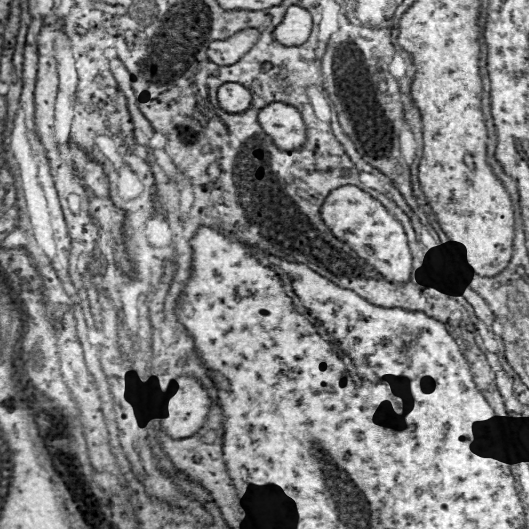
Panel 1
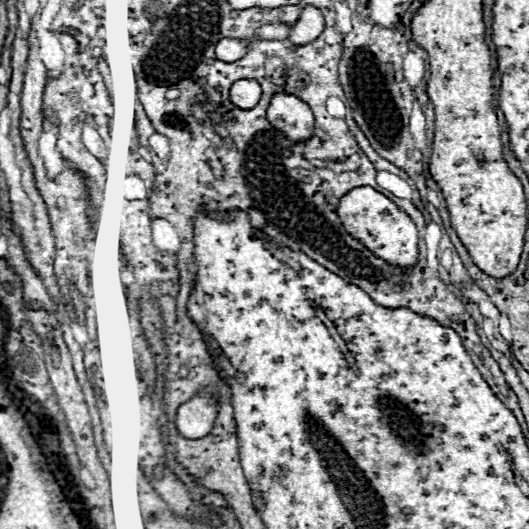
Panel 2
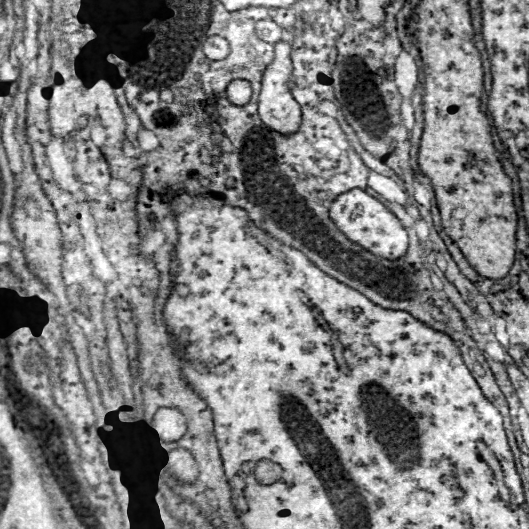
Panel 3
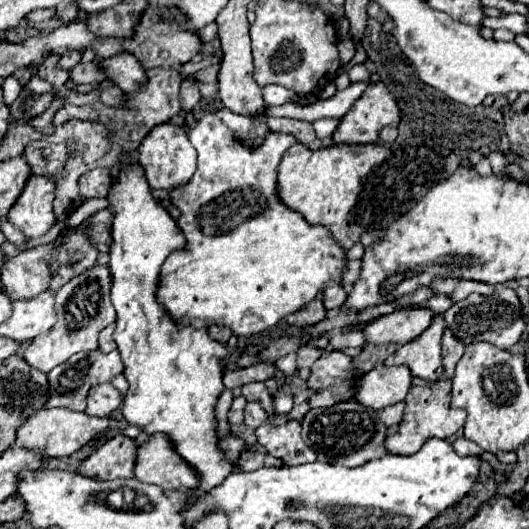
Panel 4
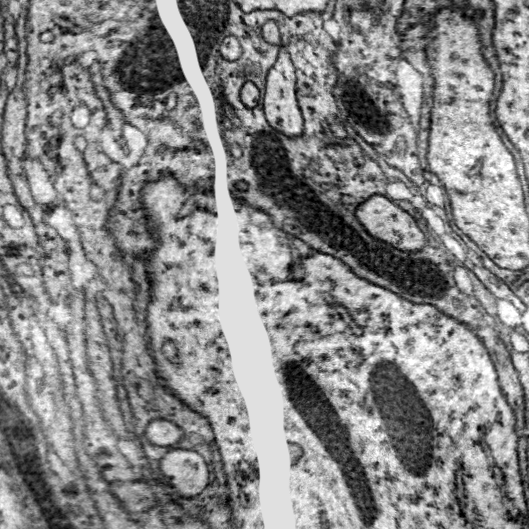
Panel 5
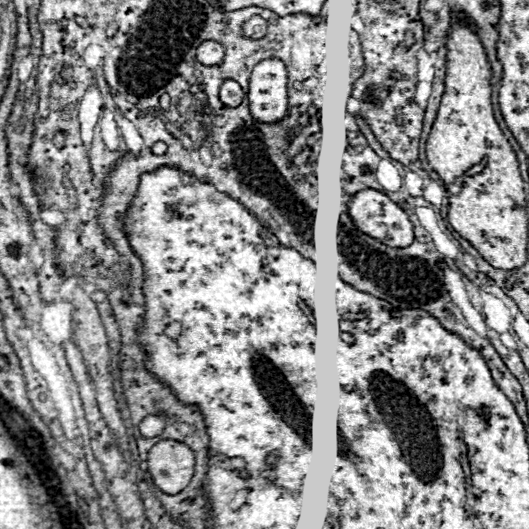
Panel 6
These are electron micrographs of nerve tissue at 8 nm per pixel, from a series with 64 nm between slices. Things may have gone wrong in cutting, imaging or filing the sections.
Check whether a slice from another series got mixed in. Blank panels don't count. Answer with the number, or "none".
4

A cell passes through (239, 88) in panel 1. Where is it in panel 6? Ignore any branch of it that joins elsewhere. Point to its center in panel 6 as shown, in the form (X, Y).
(231, 93)

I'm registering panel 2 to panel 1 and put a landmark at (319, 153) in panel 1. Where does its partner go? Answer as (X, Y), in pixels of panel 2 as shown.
(331, 152)

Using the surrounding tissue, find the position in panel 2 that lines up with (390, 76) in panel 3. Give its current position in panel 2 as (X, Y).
(401, 75)

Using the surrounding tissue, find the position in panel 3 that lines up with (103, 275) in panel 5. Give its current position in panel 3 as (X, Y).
(117, 271)

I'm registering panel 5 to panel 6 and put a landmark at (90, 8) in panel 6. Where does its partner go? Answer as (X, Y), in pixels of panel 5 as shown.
(80, 13)

